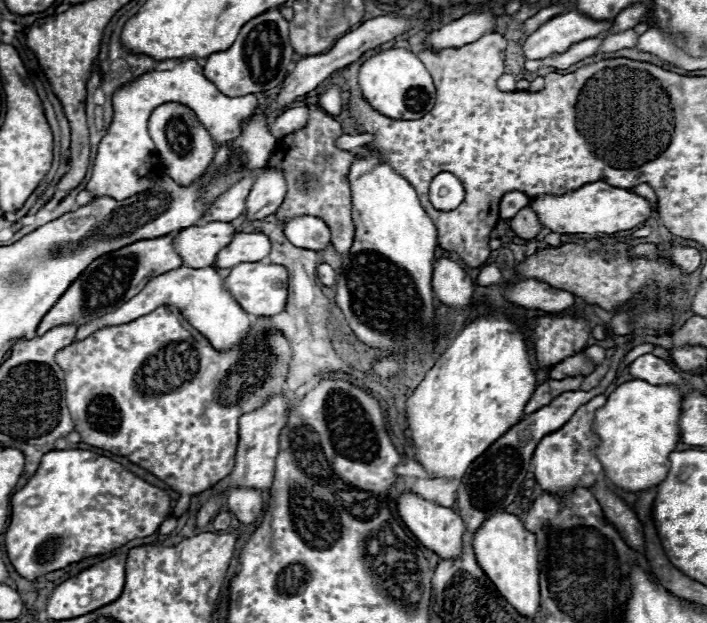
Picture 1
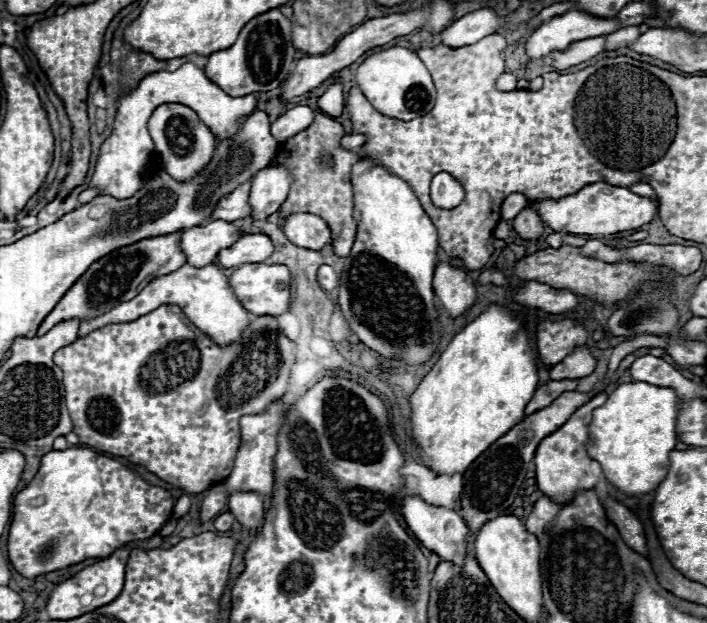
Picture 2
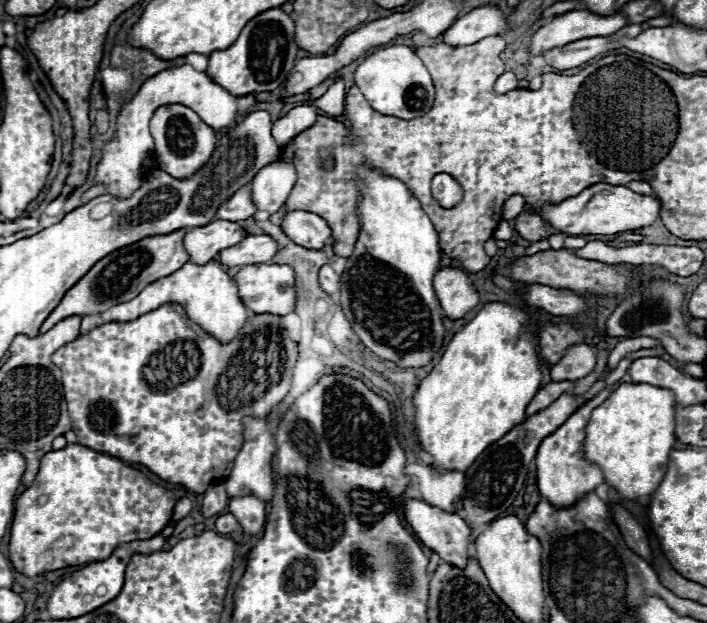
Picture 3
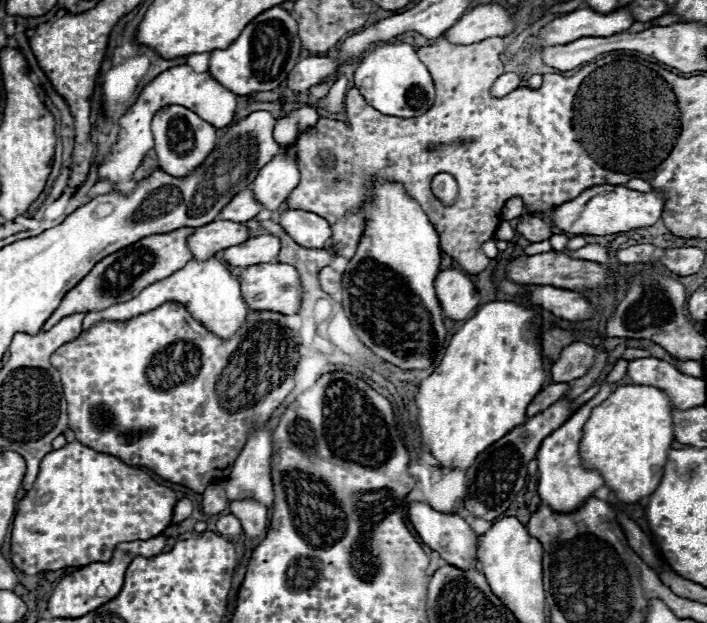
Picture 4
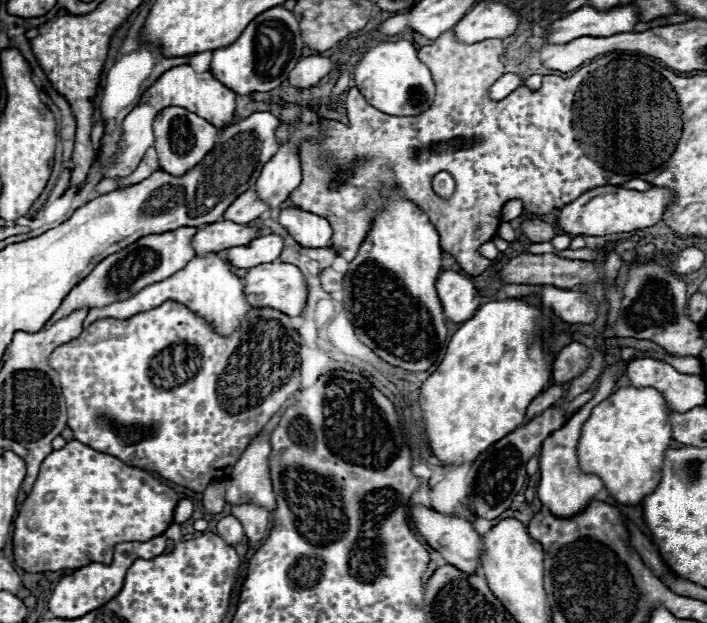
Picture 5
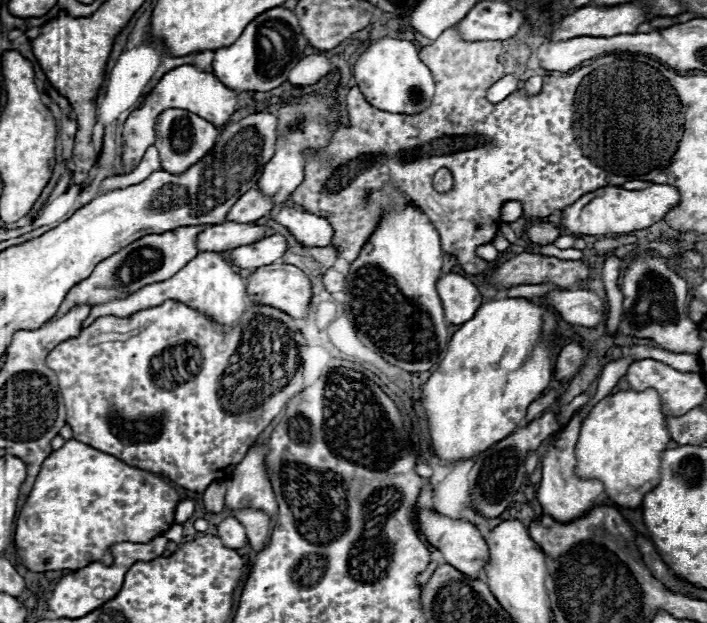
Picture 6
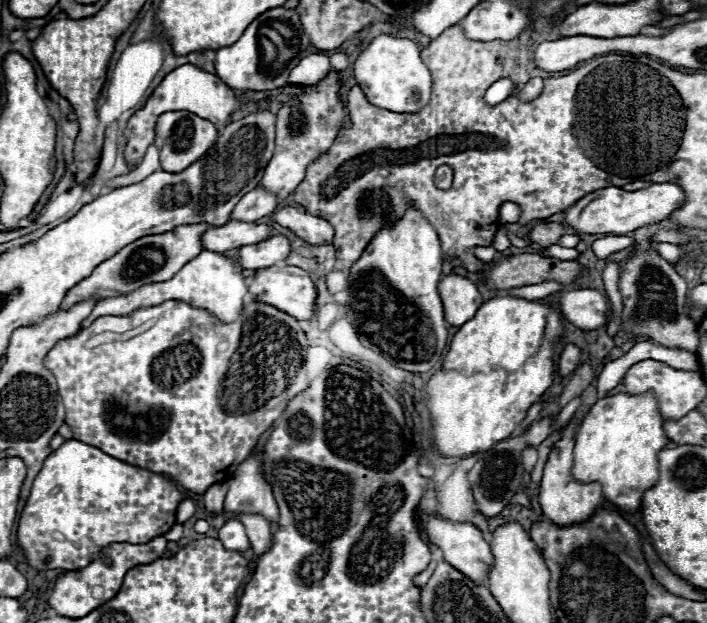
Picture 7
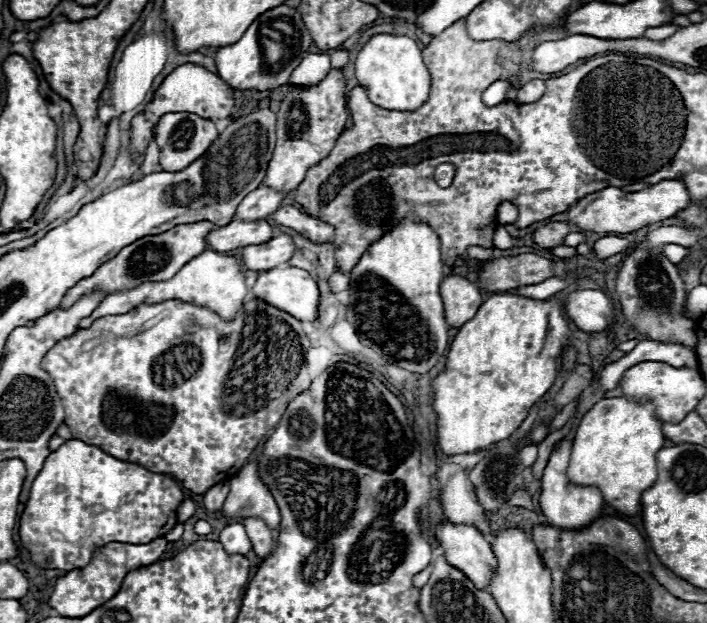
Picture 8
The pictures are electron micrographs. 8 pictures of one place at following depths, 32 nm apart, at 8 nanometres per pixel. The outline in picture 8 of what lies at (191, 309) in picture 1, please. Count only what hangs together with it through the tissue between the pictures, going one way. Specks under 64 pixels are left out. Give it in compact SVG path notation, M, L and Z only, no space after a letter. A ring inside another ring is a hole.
M204 250L200 256L192 258L188 264L184 264L184 268L180 268L180 272L176 272L176 276L170 280L144 282L138 288L106 296L88 318L80 320L80 328L88 328L100 316L124 314L124 312L130 312L132 308L136 308L136 304L158 304L160 300L172 300L172 296L176 296L176 300L188 300L190 304L212 308L222 320L234 320L236 312L240 310L240 304L244 302L246 292L248 292L246 282L244 282L246 280L244 270L240 270L240 268L244 268L240 258Z

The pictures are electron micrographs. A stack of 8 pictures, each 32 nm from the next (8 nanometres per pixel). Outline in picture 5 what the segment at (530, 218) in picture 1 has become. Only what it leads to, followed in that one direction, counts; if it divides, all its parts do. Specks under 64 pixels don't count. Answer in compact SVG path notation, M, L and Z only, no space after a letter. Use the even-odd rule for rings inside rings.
M524 218L520 230L530 242L548 242L558 234L558 230L552 224L546 224L538 218Z

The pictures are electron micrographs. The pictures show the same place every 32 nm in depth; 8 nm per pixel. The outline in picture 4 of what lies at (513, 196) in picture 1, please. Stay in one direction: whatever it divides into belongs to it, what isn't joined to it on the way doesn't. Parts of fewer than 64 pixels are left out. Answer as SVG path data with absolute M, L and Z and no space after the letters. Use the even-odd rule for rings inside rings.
M510 198L506 204L504 204L504 210L502 210L502 220L514 220L518 218L520 214L524 212L524 202L522 198Z

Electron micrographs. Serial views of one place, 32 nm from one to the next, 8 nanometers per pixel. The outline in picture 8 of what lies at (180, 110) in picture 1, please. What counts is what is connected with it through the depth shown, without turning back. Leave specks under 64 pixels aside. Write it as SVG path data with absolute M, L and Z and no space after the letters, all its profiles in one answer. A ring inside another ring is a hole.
M168 112L156 124L156 144L160 148L160 166L166 172L180 172L180 168L188 168L192 160L198 160L216 140L216 126L190 112Z

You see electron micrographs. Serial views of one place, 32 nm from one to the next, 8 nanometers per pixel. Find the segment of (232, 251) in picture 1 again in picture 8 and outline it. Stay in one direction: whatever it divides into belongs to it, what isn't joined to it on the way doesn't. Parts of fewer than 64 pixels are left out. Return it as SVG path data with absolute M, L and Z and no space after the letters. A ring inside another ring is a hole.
M280 234L264 244L242 248L242 260L244 260L246 270L262 272L262 270L286 264L294 252L296 248L294 248L292 238L286 234Z

